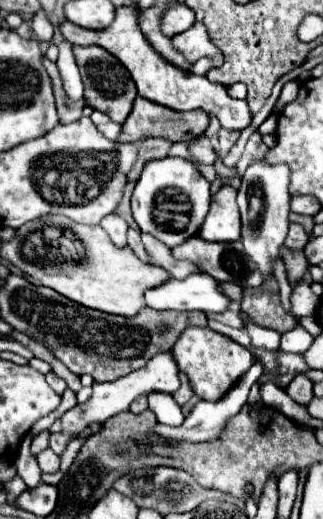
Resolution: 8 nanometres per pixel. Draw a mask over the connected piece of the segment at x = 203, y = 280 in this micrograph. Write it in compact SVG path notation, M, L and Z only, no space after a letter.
M197 272L185 280L167 280L165 284L145 292L149 308L155 310L199 310L225 312L229 310L229 296L221 290L221 282L213 276Z

